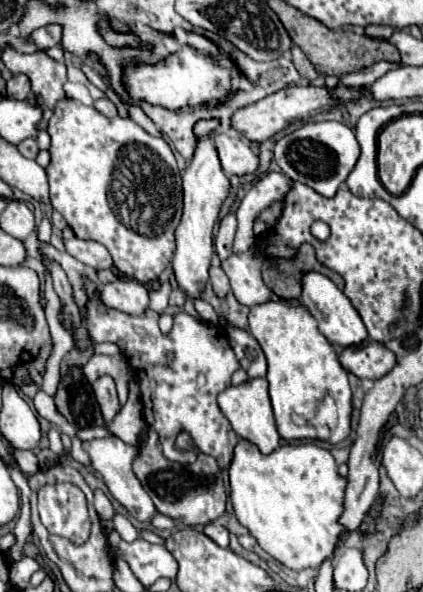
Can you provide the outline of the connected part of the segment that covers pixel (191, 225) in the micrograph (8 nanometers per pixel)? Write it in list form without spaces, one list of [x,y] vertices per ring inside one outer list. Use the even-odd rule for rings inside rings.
[[[200,120],[196,124],[196,128],[194,128],[194,132],[198,136],[196,154],[182,176],[184,212],[182,212],[182,220],[176,228],[176,252],[174,252],[174,260],[172,260],[172,270],[174,270],[178,286],[182,288],[182,292],[186,294],[188,300],[200,298],[208,284],[208,266],[210,266],[210,258],[214,254],[212,230],[218,220],[220,206],[226,200],[228,190],[230,190],[230,182],[228,182],[226,174],[222,172],[214,142],[210,140],[210,134],[208,134],[216,126],[218,126],[218,120]]]

